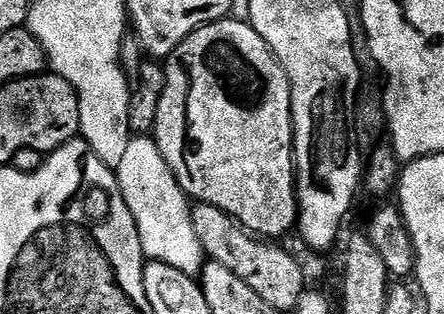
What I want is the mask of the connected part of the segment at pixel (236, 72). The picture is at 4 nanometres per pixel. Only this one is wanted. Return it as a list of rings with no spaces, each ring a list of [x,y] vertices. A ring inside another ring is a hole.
[[[233,17],[222,18],[220,22],[210,22],[207,26],[193,31],[173,53],[166,59],[165,92],[161,96],[161,104],[157,104],[157,120],[153,137],[161,148],[161,156],[165,156],[165,164],[175,174],[175,179],[187,193],[188,199],[196,203],[204,202],[210,206],[221,208],[229,217],[234,218],[244,230],[264,239],[279,240],[282,234],[294,231],[299,217],[299,196],[297,193],[297,175],[295,173],[295,125],[291,119],[291,85],[276,60],[275,54],[261,40],[261,36],[251,26],[250,21],[238,22]]]

